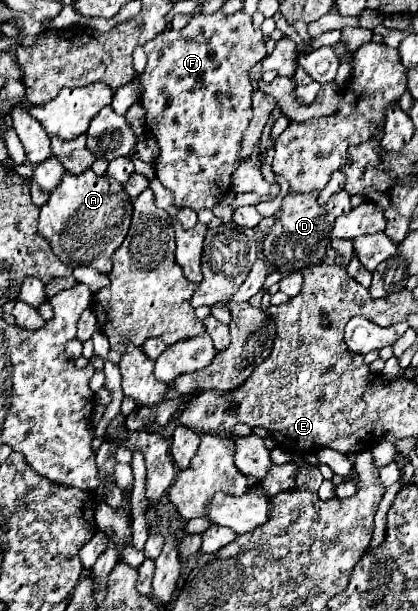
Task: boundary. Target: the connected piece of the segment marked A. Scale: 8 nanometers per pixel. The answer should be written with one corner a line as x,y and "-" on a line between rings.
92,169
80,175
64,173
58,187
50,191
48,203
40,209
38,231
50,243
52,253
70,267
94,267
100,273
112,269
110,257
122,245
132,219
132,203
120,183
98,177

